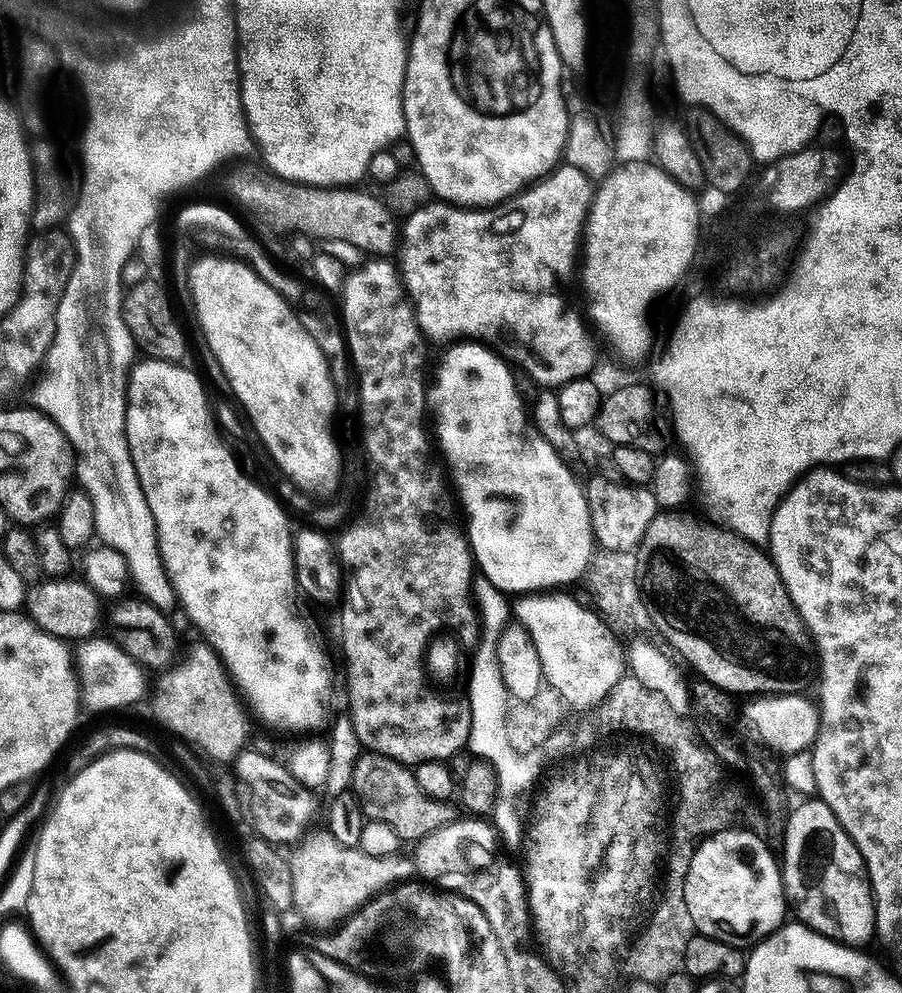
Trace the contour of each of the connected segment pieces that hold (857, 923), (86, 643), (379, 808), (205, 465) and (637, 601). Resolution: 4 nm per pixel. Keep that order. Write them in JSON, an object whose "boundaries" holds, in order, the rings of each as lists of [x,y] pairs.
{"boundaries":[[[[819,798],[804,800],[787,813],[782,829],[784,856],[782,852],[782,875],[787,903],[796,911],[795,919],[818,934],[838,940],[849,946],[864,946],[868,939],[876,936],[876,904],[872,901],[872,884],[864,869],[864,859],[854,846],[850,834],[838,822],[834,810]]],[[[97,634],[89,639],[79,641],[74,648],[74,667],[79,681],[80,702],[85,709],[92,712],[112,712],[115,708],[128,708],[140,699],[145,699],[145,669],[134,658],[130,658],[116,641]]],[[[365,751],[360,755],[364,756],[358,757],[352,768],[350,791],[358,798],[360,809],[367,819],[384,822],[402,842],[421,840],[426,834],[442,830],[442,826],[458,819],[455,803],[435,800],[422,794],[416,784],[416,773],[411,767],[394,762],[392,758],[379,756],[376,752]]],[[[151,358],[141,359],[139,362],[133,363],[131,373],[128,377],[128,405],[124,411],[124,425],[126,426],[126,438],[128,439],[128,445],[130,446],[130,458],[134,458],[134,470],[138,474],[140,479],[140,485],[142,486],[142,494],[146,494],[146,506],[150,506],[150,514],[154,514],[154,522],[156,523],[156,541],[160,547],[160,556],[164,560],[164,569],[166,574],[170,578],[170,582],[174,586],[176,591],[176,598],[179,607],[184,608],[184,612],[188,615],[188,620],[201,632],[203,643],[209,644],[216,655],[219,656],[220,661],[224,664],[224,669],[228,671],[229,677],[239,695],[242,697],[243,703],[250,709],[251,715],[261,720],[268,728],[273,728],[276,732],[310,732],[306,734],[316,734],[320,727],[328,720],[328,703],[332,700],[332,668],[328,665],[328,656],[324,653],[322,645],[316,641],[316,636],[312,633],[312,628],[303,620],[302,617],[296,613],[296,596],[298,597],[298,585],[296,582],[296,567],[294,566],[294,550],[292,549],[292,542],[294,539],[294,527],[288,521],[288,516],[284,513],[285,505],[281,503],[279,499],[271,491],[269,493],[260,484],[255,484],[246,473],[240,469],[240,464],[236,461],[236,456],[230,449],[224,445],[225,437],[222,435],[221,429],[217,425],[217,421],[214,419],[213,409],[209,406],[208,409],[208,396],[204,393],[204,384],[191,372],[188,368],[183,368],[185,365],[180,362],[173,362],[170,360],[153,360]]],[[[603,550],[597,553],[597,556],[588,564],[588,592],[592,595],[591,607],[604,617],[617,636],[621,638],[651,637],[654,632],[652,619],[644,605],[644,598],[640,594],[633,553]]]]}

